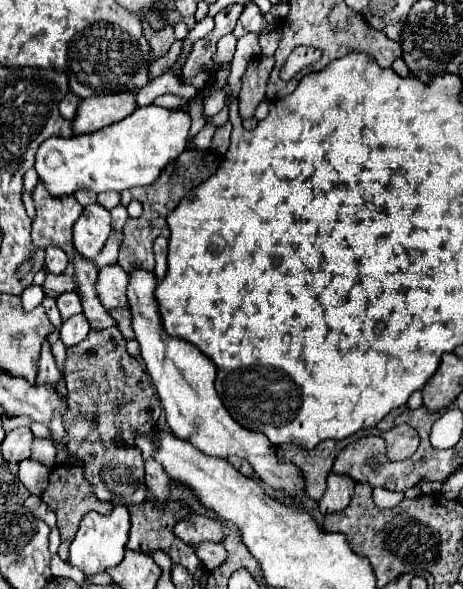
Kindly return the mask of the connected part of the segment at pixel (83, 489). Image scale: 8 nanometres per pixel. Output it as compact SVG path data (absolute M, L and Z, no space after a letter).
M60 465L60 467L54 467L52 473L50 473L50 485L48 489L44 491L42 495L42 501L56 513L58 517L58 529L60 529L60 535L62 535L62 545L58 549L58 557L62 561L68 561L68 547L72 543L72 537L76 535L78 527L80 527L80 521L86 513L90 511L98 511L98 513L110 513L112 511L112 505L110 503L104 503L104 501L98 501L92 493L92 487L90 483L84 479L84 469L82 467L72 467L72 465Z

